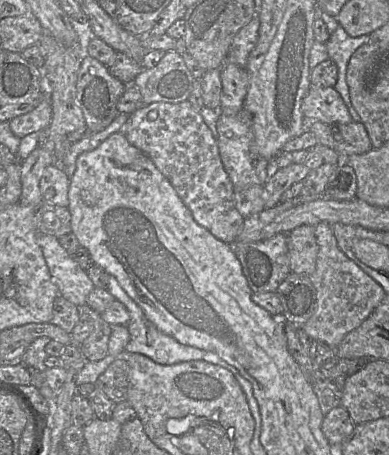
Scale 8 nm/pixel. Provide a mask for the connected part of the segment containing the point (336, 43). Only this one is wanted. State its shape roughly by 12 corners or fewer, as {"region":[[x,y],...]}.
{"region":[[339,27],[326,42],[329,59],[337,65],[334,88],[353,121],[361,122],[350,99],[346,72],[349,60],[369,35],[349,36]]}

